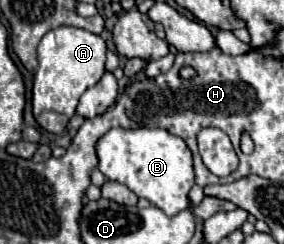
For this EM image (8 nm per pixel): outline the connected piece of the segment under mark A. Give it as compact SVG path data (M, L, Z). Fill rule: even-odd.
M57 27L43 35L39 43L39 67L33 79L33 115L49 133L63 133L75 115L79 97L105 73L105 41L77 27Z

